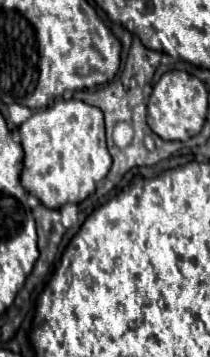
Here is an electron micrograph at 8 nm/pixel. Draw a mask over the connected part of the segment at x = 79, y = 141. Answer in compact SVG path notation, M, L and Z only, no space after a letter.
M78 99L58 101L36 111L20 125L24 149L22 187L36 195L48 209L60 209L66 203L80 203L96 191L96 183L110 171L110 153L104 137L104 113Z

